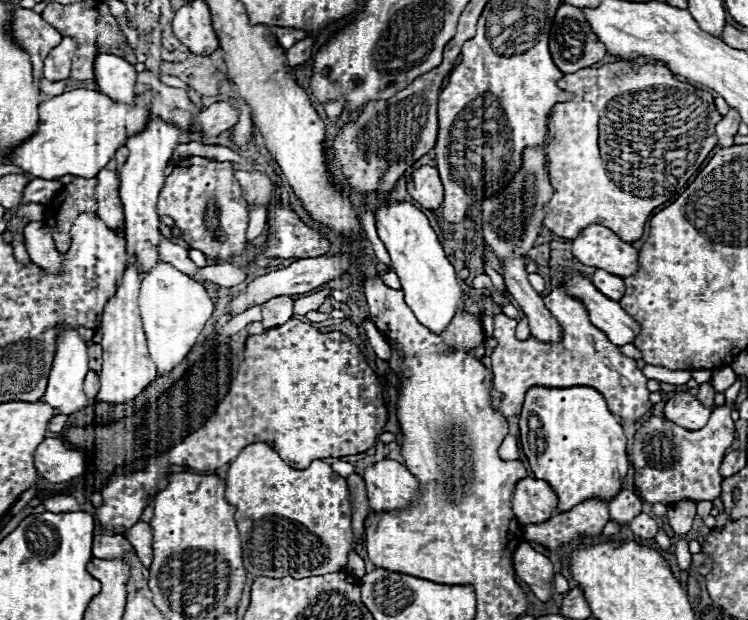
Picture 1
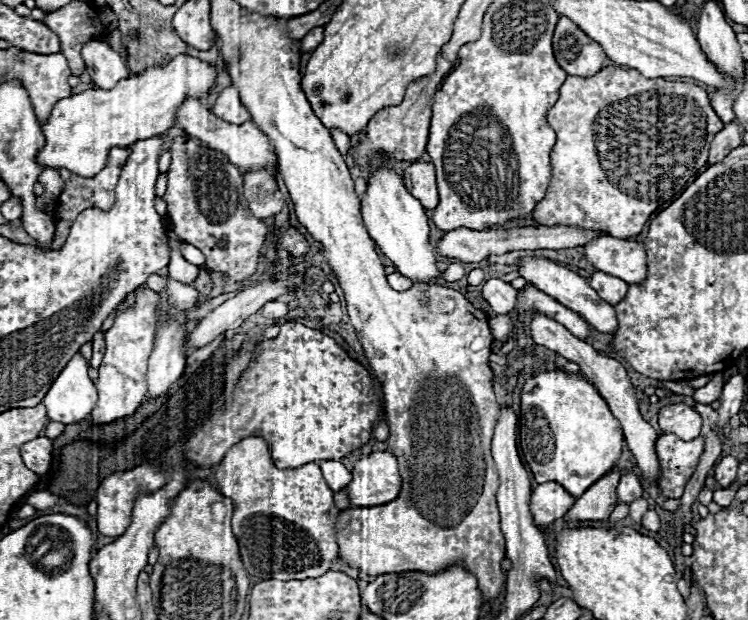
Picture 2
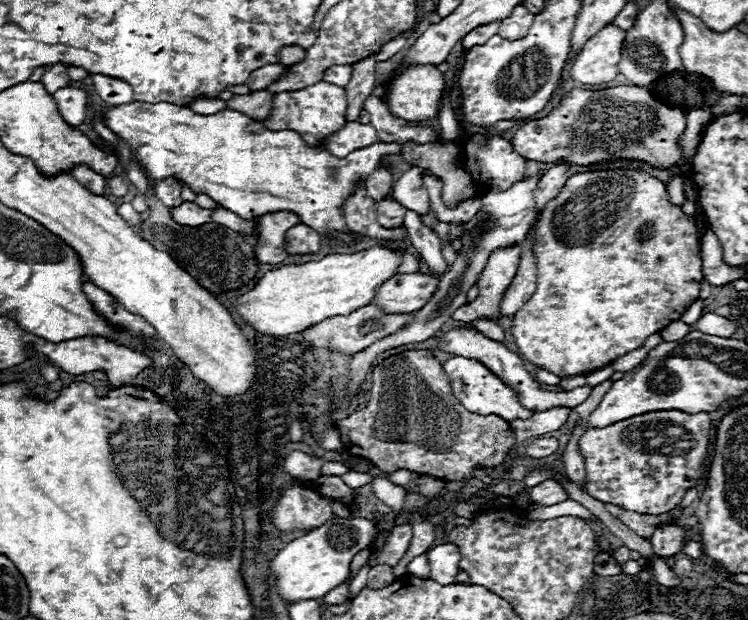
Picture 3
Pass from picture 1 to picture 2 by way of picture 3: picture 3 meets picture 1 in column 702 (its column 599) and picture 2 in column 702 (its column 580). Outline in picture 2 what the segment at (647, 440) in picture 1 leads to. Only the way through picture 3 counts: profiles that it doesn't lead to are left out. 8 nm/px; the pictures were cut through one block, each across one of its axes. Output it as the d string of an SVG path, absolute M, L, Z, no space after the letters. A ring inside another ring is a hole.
M660 434L656 440L656 456L660 462L660 478L656 480L658 492L664 498L680 498L686 482L696 472L704 452L704 438L698 436L690 442L676 438L676 434Z

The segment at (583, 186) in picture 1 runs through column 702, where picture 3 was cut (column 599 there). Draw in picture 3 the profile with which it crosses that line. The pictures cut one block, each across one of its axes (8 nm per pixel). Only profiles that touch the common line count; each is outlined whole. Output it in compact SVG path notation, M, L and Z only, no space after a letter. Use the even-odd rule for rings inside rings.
M616 86L606 90L570 90L562 96L558 108L554 108L548 116L540 120L530 120L524 124L512 138L512 148L526 160L538 162L558 162L568 160L570 166L586 166L608 160L638 160L648 162L662 170L672 170L680 162L680 150L676 146L676 138L686 130L686 118L682 110L668 108L658 102L648 88L638 86Z

